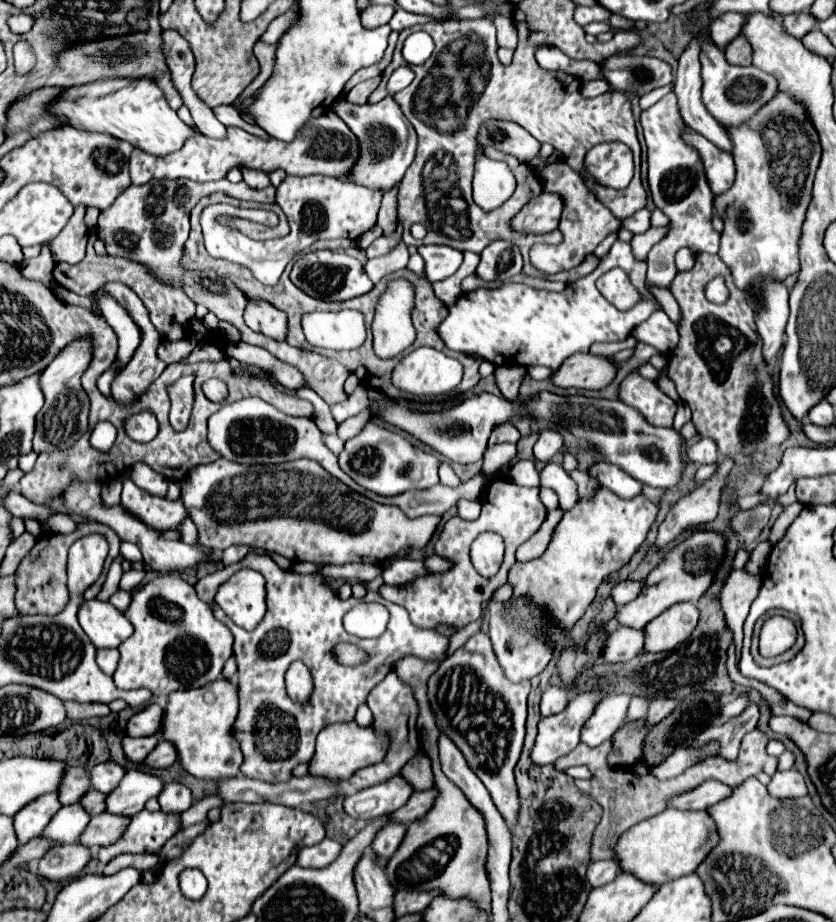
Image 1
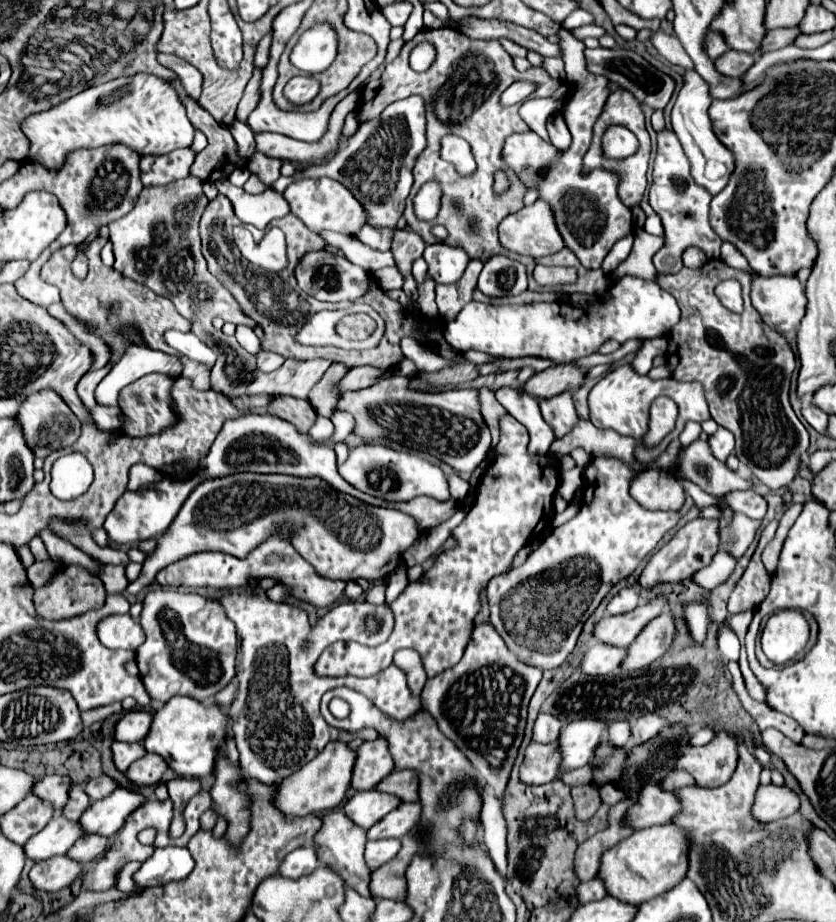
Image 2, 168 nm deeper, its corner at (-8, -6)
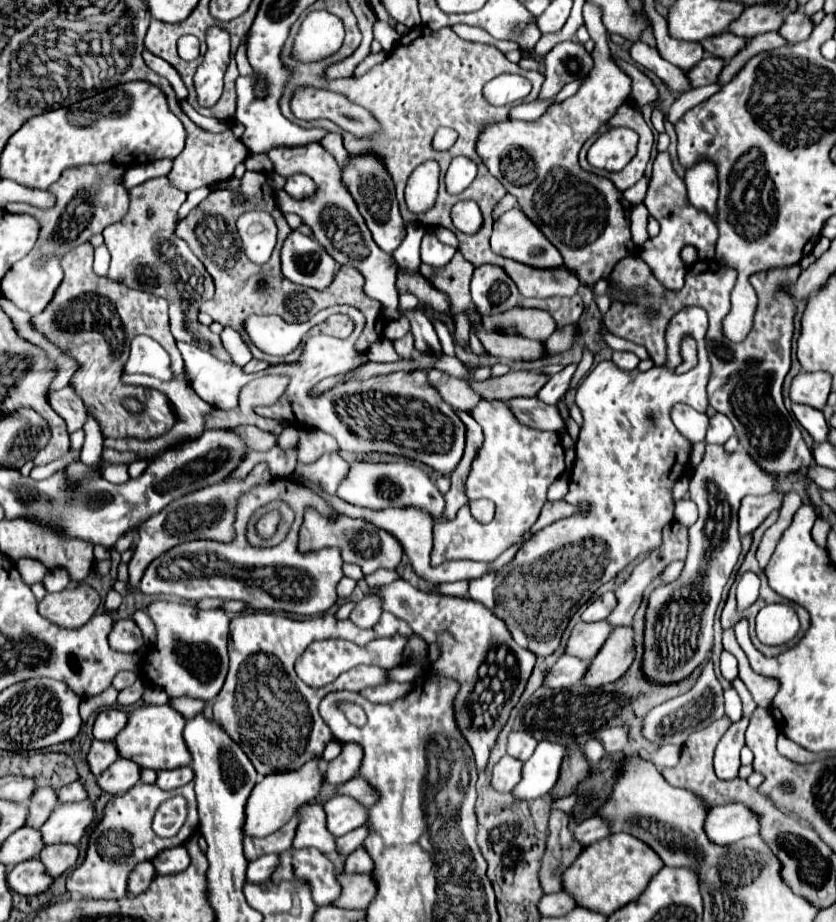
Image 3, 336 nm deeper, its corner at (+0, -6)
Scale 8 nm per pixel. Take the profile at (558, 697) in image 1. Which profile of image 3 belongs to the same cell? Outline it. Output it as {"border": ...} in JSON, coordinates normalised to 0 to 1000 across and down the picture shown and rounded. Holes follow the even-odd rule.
{"border":[[[611,794],[609,796],[609,807],[606,807],[606,818],[621,824],[633,824],[638,813],[642,811],[642,803],[633,794]]]}

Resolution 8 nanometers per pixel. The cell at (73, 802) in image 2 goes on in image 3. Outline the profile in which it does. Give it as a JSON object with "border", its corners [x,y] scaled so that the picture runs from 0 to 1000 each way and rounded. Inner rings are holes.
{"border":[[[47,855],[44,861],[39,861],[35,870],[35,896],[49,898],[51,892],[59,889],[61,881],[71,872],[68,868],[68,857],[63,855]]]}

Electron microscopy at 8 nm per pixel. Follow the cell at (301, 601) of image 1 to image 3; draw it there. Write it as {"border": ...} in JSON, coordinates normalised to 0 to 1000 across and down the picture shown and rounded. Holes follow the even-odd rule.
{"border":[[[295,664],[276,672],[276,696],[274,696],[274,731],[260,753],[255,764],[255,777],[260,785],[291,811],[295,822],[303,826],[305,835],[312,842],[327,837],[348,837],[360,833],[365,826],[382,822],[394,805],[398,805],[396,792],[384,781],[379,766],[384,757],[403,746],[434,748],[441,744],[463,742],[461,725],[432,722],[432,729],[408,731],[401,738],[401,744],[372,746],[362,742],[350,720],[377,694],[391,692],[415,692],[427,698],[439,698],[449,692],[461,692],[468,688],[492,688],[489,679],[470,668],[458,664],[456,672],[446,681],[429,681],[417,670],[406,672],[401,666],[384,666],[370,669],[362,675],[348,670],[336,670],[329,664]]]}

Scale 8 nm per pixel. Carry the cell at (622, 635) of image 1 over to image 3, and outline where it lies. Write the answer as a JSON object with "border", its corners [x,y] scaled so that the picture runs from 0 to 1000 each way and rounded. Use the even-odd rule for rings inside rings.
{"border":[[[673,709],[666,720],[661,722],[661,727],[657,727],[654,735],[652,735],[652,744],[657,746],[681,746],[685,742],[695,742],[702,727],[705,727],[707,718],[697,718],[688,711]]]}

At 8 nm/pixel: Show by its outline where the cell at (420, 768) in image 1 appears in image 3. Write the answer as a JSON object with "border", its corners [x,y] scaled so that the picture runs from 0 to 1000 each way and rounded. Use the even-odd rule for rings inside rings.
{"border":[[[429,842],[417,846],[417,848],[413,848],[410,852],[406,852],[403,861],[417,861],[417,863],[427,866],[437,874],[446,874],[453,868],[453,863],[451,863],[453,859],[437,844],[429,844]]]}

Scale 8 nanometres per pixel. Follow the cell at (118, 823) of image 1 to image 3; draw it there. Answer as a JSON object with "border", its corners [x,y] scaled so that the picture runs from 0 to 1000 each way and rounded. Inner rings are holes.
{"border":[[[61,915],[54,918],[54,922],[49,922],[49,935],[54,937],[56,948],[61,948],[61,952],[73,950],[78,944],[90,939],[92,931],[94,918],[90,915]]]}

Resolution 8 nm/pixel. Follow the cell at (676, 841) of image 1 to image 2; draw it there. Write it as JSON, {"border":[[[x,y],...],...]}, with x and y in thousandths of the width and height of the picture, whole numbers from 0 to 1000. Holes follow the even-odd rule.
{"border":[[[793,894],[762,900],[752,909],[743,911],[738,918],[728,920],[719,928],[719,944],[714,946],[714,952],[724,959],[728,972],[764,983],[810,961],[815,952],[819,952],[819,946],[822,946],[822,905],[819,900],[805,894]]]}

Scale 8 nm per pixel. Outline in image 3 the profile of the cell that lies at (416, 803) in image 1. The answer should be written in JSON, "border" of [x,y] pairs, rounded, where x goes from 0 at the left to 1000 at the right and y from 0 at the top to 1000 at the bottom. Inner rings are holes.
{"border":[[[432,896],[432,898],[427,898],[427,900],[422,900],[422,902],[413,905],[413,907],[408,907],[408,909],[403,911],[403,922],[408,922],[410,928],[415,928],[417,924],[427,922],[429,918],[434,918],[439,905],[441,905],[439,896]]]}

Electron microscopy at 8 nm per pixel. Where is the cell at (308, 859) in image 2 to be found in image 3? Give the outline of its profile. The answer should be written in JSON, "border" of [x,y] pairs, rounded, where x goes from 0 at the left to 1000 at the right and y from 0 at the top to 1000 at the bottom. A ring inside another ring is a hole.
{"border":[[[319,926],[319,928],[312,928],[303,935],[298,935],[298,941],[295,941],[295,954],[303,957],[303,959],[312,959],[312,957],[319,957],[324,954],[327,946],[331,944],[334,939],[334,928],[331,926]]]}

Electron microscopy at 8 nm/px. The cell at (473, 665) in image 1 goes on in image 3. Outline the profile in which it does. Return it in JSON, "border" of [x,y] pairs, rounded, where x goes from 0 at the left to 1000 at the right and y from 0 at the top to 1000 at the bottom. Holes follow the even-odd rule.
{"border":[[[484,629],[458,636],[453,649],[458,651],[458,662],[484,672],[494,688],[501,688],[511,698],[525,701],[525,714],[513,727],[520,733],[539,735],[549,742],[544,755],[547,790],[568,818],[571,835],[578,837],[597,794],[606,785],[611,770],[628,748],[640,722],[640,711],[618,701],[614,692],[609,692],[604,677],[587,662],[580,662],[580,657],[563,649],[511,644]]]}

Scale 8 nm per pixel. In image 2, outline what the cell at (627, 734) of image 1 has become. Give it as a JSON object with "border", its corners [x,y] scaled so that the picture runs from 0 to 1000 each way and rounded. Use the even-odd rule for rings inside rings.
{"border":[[[719,803],[714,813],[712,813],[712,820],[707,824],[707,831],[709,831],[709,852],[719,855],[721,850],[738,846],[743,842],[748,822],[750,822],[748,813],[738,813],[726,803]]]}

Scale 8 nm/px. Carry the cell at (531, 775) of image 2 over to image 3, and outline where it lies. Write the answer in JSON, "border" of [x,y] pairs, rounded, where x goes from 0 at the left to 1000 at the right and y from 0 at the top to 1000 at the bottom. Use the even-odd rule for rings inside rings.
{"border":[[[602,820],[597,829],[590,833],[590,852],[597,859],[609,859],[623,848],[623,833],[626,826],[621,826],[614,820]]]}

